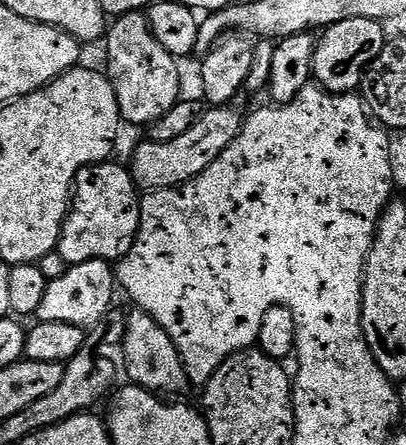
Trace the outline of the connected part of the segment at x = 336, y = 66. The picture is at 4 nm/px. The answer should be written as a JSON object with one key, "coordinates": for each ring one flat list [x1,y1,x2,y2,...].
{"coordinates":[[352,17,321,32,320,40,314,48,313,78,317,86,336,95,348,95,361,88,366,70,380,57,388,42,388,34,381,22,368,17]]}

